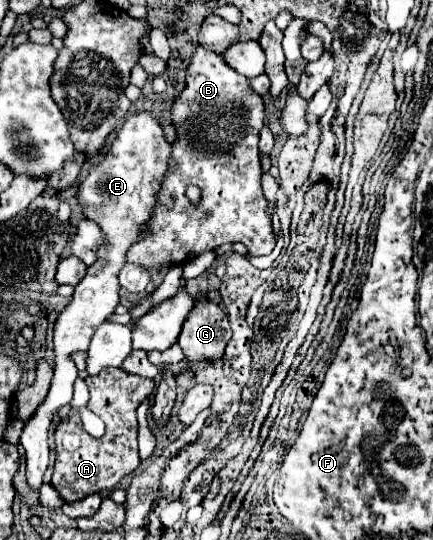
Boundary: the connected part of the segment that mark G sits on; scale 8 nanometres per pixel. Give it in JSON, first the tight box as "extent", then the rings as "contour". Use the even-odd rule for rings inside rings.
{"extent":[179,300,233,364],"contour":[[[199,300],[183,330],[179,334],[179,346],[189,364],[215,362],[223,358],[225,348],[233,336],[227,314],[213,302]]]}

